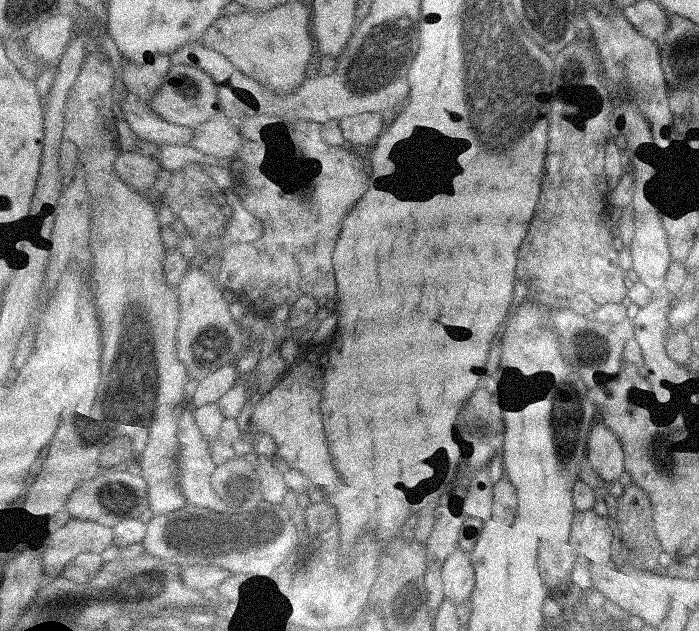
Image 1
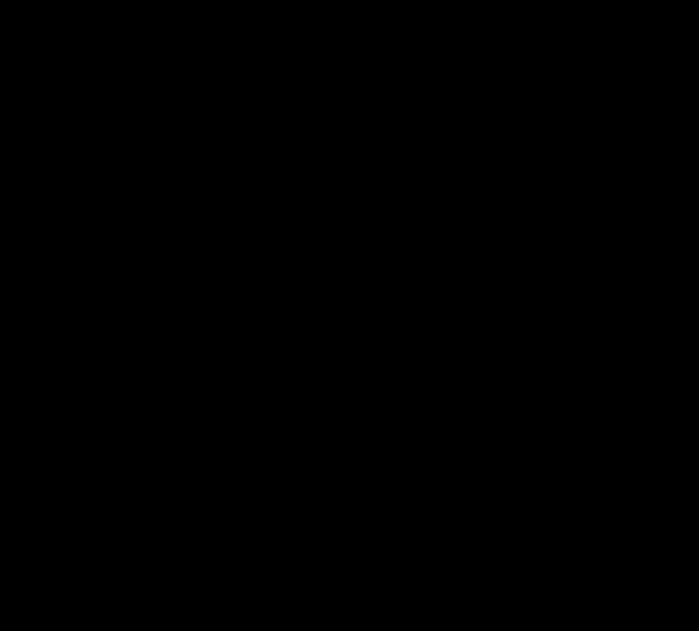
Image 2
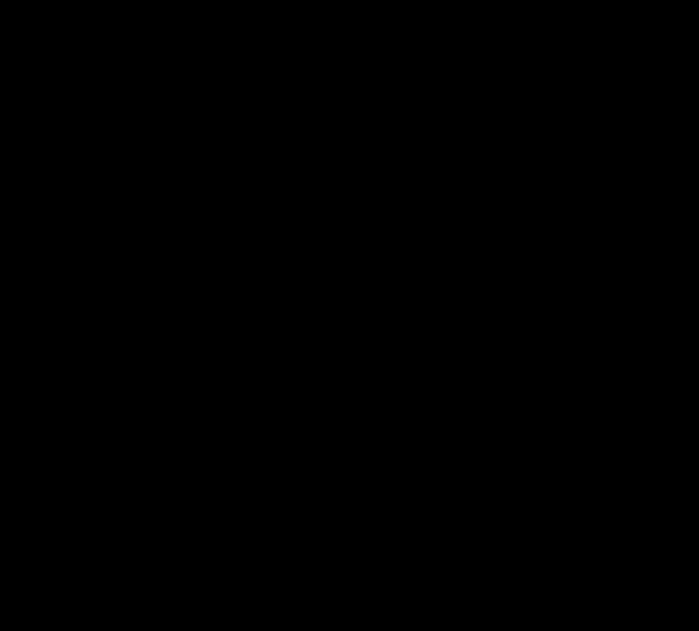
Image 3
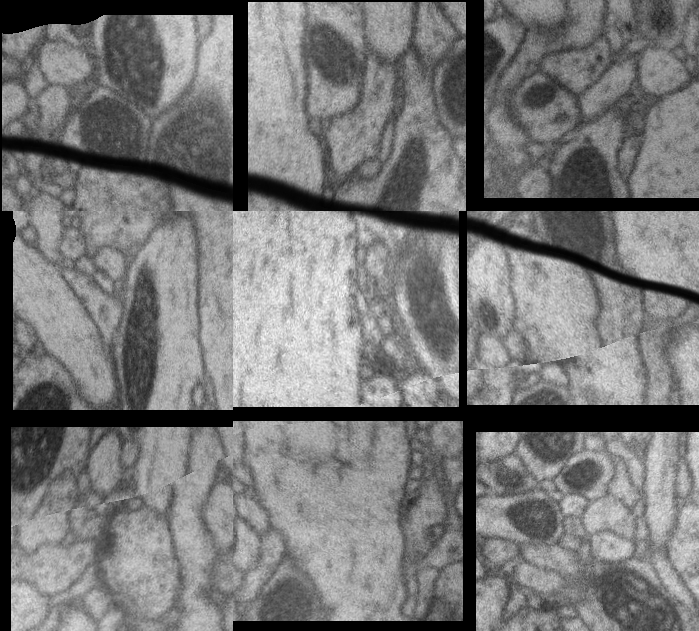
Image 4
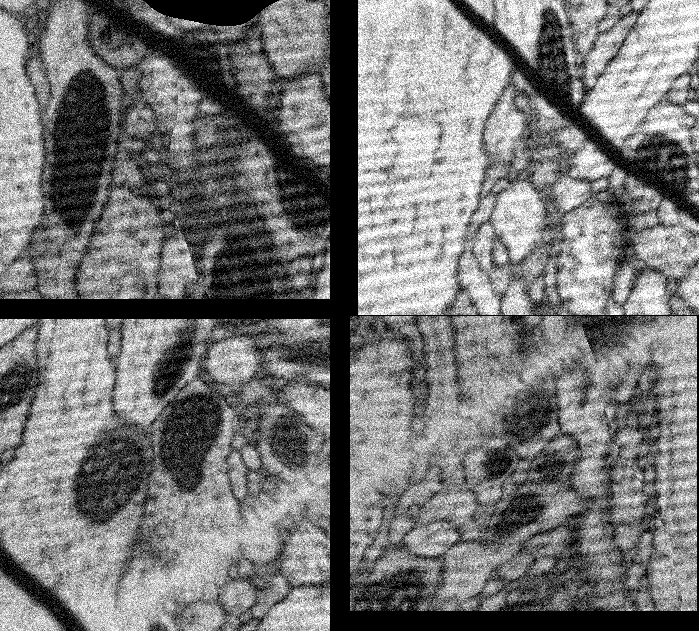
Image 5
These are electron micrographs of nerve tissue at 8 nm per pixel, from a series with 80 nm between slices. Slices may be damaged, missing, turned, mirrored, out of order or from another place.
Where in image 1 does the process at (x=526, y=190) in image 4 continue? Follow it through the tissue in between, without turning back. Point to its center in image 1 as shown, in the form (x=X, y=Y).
(x=136, y=170)

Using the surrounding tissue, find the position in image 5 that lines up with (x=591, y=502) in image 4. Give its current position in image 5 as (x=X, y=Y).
(x=470, y=493)

